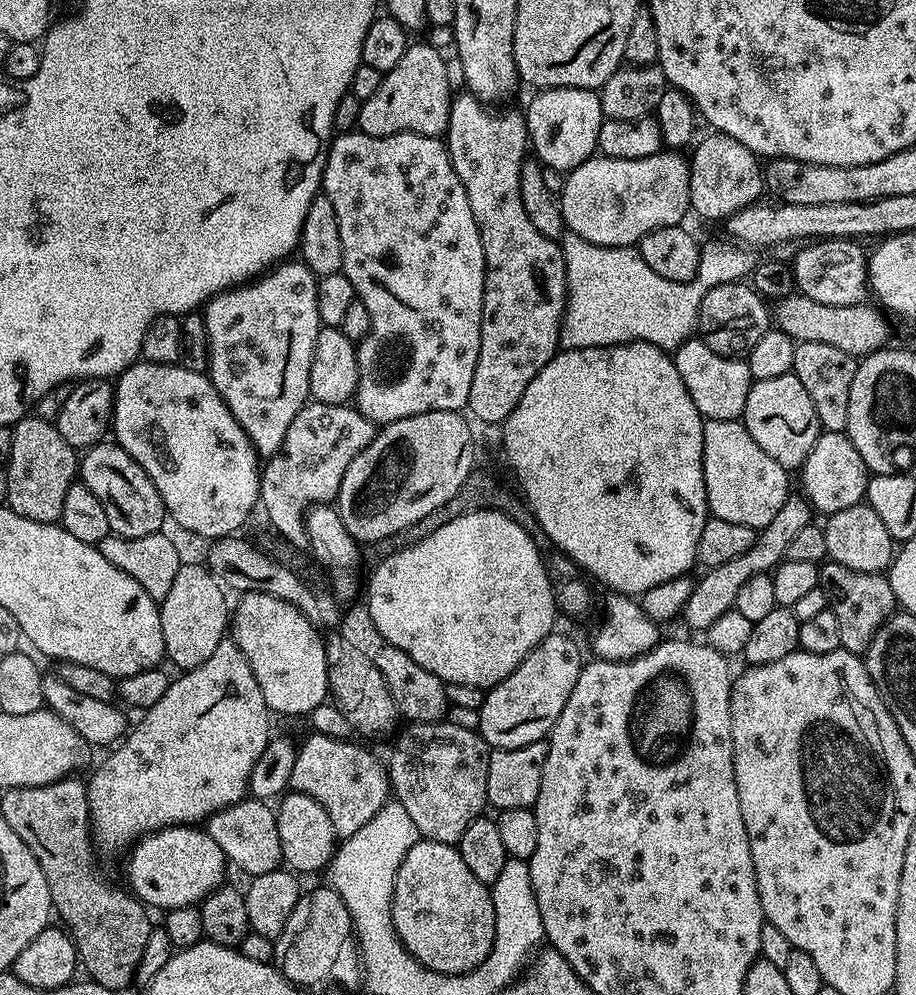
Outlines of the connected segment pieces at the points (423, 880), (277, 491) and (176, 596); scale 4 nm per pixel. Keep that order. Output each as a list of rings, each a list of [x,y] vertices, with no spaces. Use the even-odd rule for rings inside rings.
[[[419,839],[402,858],[394,882],[392,895],[392,921],[404,949],[422,966],[447,976],[473,972],[482,964],[494,946],[498,923],[498,904],[489,885],[478,882],[474,873],[462,862],[459,847],[433,840]]]
[[[312,400],[294,414],[294,422],[290,422],[290,430],[286,430],[286,438],[282,446],[267,457],[260,474],[259,507],[264,507],[268,520],[272,523],[271,531],[283,537],[288,544],[299,546],[305,543],[304,518],[309,508],[314,504],[326,504],[335,501],[338,490],[342,486],[342,478],[346,474],[346,466],[370,446],[378,431],[377,425],[370,418],[366,418],[351,403],[323,404]]]
[[[181,563],[170,586],[170,594],[159,601],[164,654],[180,670],[202,666],[202,662],[214,654],[218,642],[226,639],[230,628],[230,600],[228,604],[225,589],[221,581],[203,563],[200,564]]]

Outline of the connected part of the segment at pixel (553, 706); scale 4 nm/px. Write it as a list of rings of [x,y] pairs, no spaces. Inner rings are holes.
[[[571,635],[547,636],[505,680],[487,689],[484,704],[479,708],[478,731],[493,749],[530,746],[530,742],[543,740],[552,731],[554,722],[558,722],[558,714],[562,714],[562,706],[566,706],[566,698],[570,698],[570,690],[574,690],[574,682],[578,682],[582,667],[580,648],[572,640]]]

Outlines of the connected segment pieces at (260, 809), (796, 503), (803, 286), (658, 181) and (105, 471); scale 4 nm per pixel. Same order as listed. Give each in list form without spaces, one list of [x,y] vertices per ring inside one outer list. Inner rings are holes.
[[[252,796],[239,800],[210,816],[206,822],[206,830],[211,834],[214,842],[218,844],[219,849],[222,850],[225,859],[246,873],[247,877],[275,872],[283,863],[275,809],[267,801],[257,800]]]
[[[792,494],[786,502],[782,502],[782,510],[770,521],[770,526],[759,529],[756,534],[754,546],[746,550],[734,562],[726,562],[726,566],[707,569],[701,580],[697,579],[692,585],[692,593],[686,602],[682,613],[682,620],[685,620],[692,628],[707,630],[722,614],[735,609],[735,598],[738,597],[738,590],[754,578],[755,575],[771,573],[776,565],[786,557],[786,546],[797,536],[798,530],[803,530],[806,525],[813,523],[814,513],[811,504],[799,495]],[[797,496],[797,497],[796,497]]]
[[[817,240],[805,243],[798,255],[790,261],[796,283],[795,291],[806,298],[814,298],[814,302],[826,302],[826,306],[835,308],[865,303],[870,296],[868,256],[860,247],[861,245],[854,240]]]
[[[661,150],[650,154],[650,158],[610,158],[594,154],[564,177],[564,189],[558,193],[558,199],[565,229],[598,246],[630,248],[639,245],[640,239],[650,234],[650,230],[662,230],[662,226],[675,224],[683,225],[684,215],[689,215],[692,203],[689,161],[680,156],[683,155],[676,150]]]
[[[97,442],[87,449],[78,460],[78,480],[89,488],[98,498],[106,516],[109,518],[111,531],[117,536],[142,538],[154,534],[165,526],[166,513],[164,503],[146,470],[126,454],[122,445],[115,442]]]

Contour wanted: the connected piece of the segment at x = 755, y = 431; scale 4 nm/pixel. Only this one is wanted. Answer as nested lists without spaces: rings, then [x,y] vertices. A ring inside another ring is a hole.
[[[791,372],[782,374],[782,378],[753,380],[750,394],[746,394],[742,423],[750,438],[754,438],[778,466],[789,470],[799,469],[822,431],[810,394],[806,394],[802,382]]]

